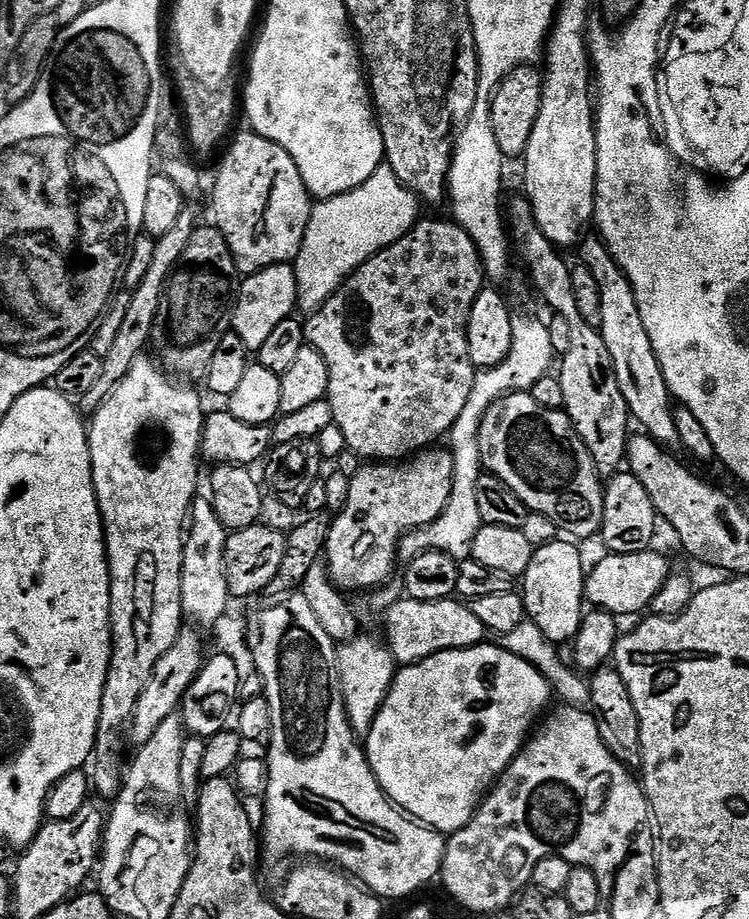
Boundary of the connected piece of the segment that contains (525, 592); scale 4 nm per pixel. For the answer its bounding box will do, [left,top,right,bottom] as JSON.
[522,538,586,646]

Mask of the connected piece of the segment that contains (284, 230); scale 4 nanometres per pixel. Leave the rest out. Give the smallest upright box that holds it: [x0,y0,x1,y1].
[212,130,314,274]

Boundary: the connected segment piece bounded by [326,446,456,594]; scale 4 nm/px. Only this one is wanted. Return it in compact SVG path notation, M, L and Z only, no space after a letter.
M433 446L425 451L416 453L407 462L372 462L364 468L355 477L354 475L348 482L348 497L344 503L344 508L341 512L335 513L332 528L329 530L328 541L326 545L326 558L328 556L328 564L326 563L326 571L328 579L336 585L337 588L343 590L345 593L360 592L363 588L372 588L371 590L379 589L381 586L389 583L388 578L392 571L396 568L396 560L398 561L398 553L400 551L400 541L410 532L415 532L417 528L426 528L428 525L434 523L440 515L446 510L448 500L452 496L452 489L456 479L456 460L448 452L443 452L440 446Z

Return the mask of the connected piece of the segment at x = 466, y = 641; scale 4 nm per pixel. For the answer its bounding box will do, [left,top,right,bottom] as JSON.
[386,598,486,666]

